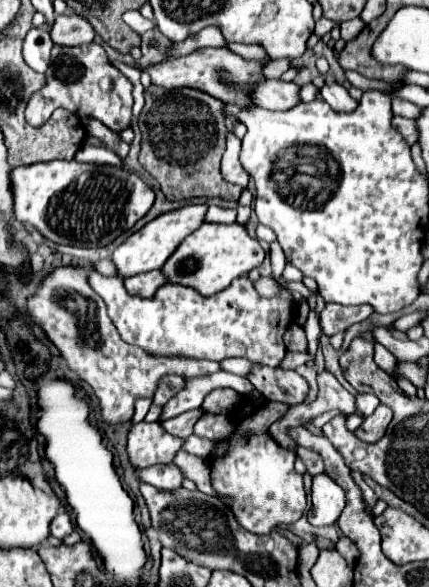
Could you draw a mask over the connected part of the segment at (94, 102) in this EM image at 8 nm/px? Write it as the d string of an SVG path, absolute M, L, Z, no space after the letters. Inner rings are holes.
M98 43L62 47L54 45L50 55L50 65L46 69L46 85L36 91L25 109L25 119L33 127L40 127L50 119L52 111L64 107L78 117L90 115L100 119L106 127L118 131L130 127L132 117L132 83L110 63L108 55ZM110 77L110 91L104 91L100 81Z

